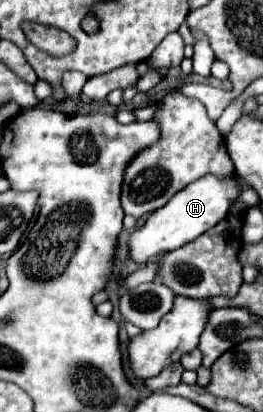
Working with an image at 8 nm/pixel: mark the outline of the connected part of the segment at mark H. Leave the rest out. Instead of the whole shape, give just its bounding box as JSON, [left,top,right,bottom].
[127,175,239,263]

